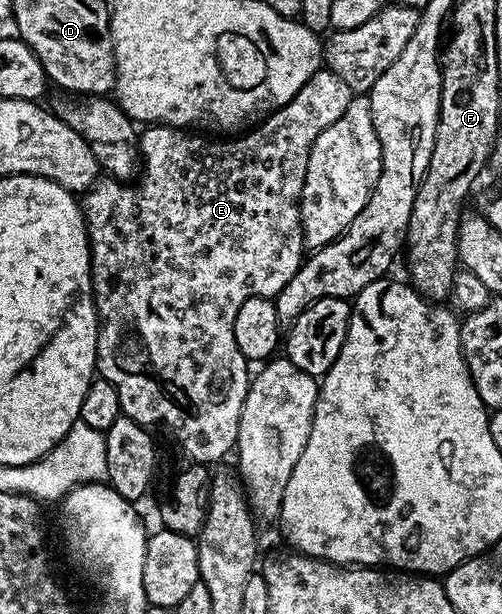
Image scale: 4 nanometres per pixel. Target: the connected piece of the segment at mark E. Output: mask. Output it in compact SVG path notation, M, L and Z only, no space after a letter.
M322 67L300 88L298 95L290 99L290 103L265 117L259 125L243 135L236 135L231 139L209 139L192 131L174 129L170 125L148 125L145 133L143 130L138 137L142 162L140 186L135 189L135 184L132 183L100 179L83 194L84 222L88 224L88 246L92 248L92 296L100 326L96 340L96 368L99 376L105 377L118 391L118 403L123 416L145 427L161 425L162 428L169 429L173 439L180 444L181 451L189 457L189 462L220 461L236 448L240 416L250 384L250 362L242 355L242 351L238 351L238 339L234 339L234 319L246 299L275 298L299 271L300 263L306 256L304 232L300 222L300 196L312 144L322 131L326 131L326 127L330 127L343 115L353 96L352 88L343 79L338 79L338 75L334 75L331 69Z

